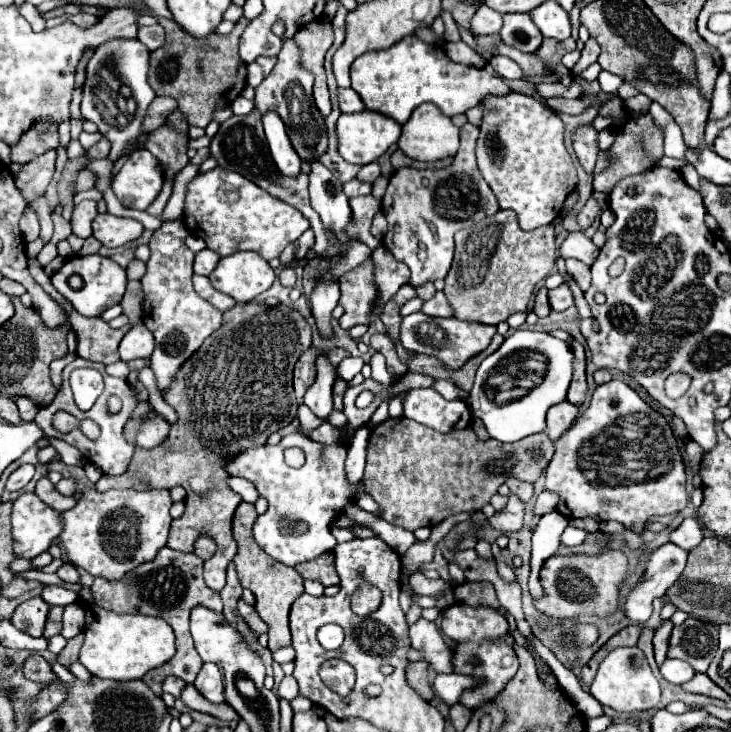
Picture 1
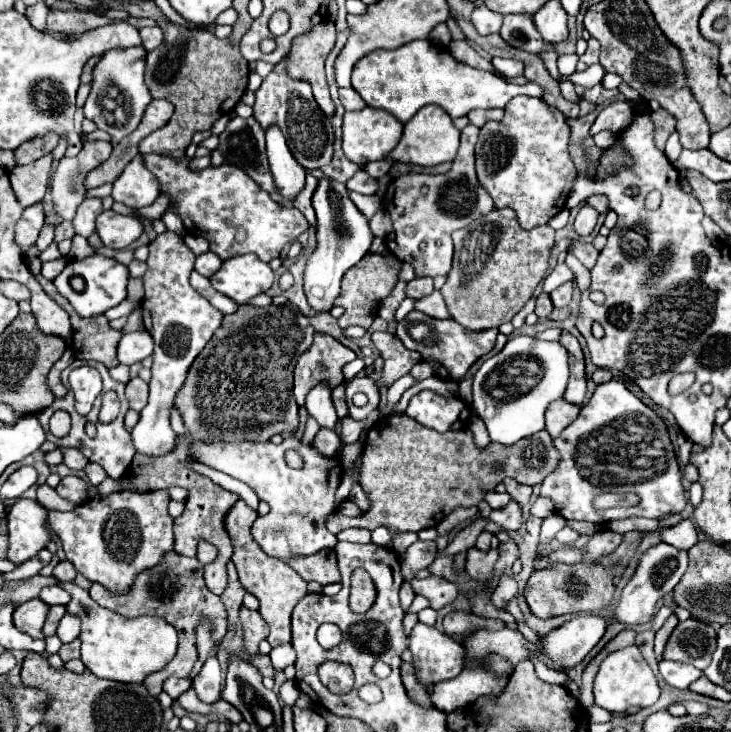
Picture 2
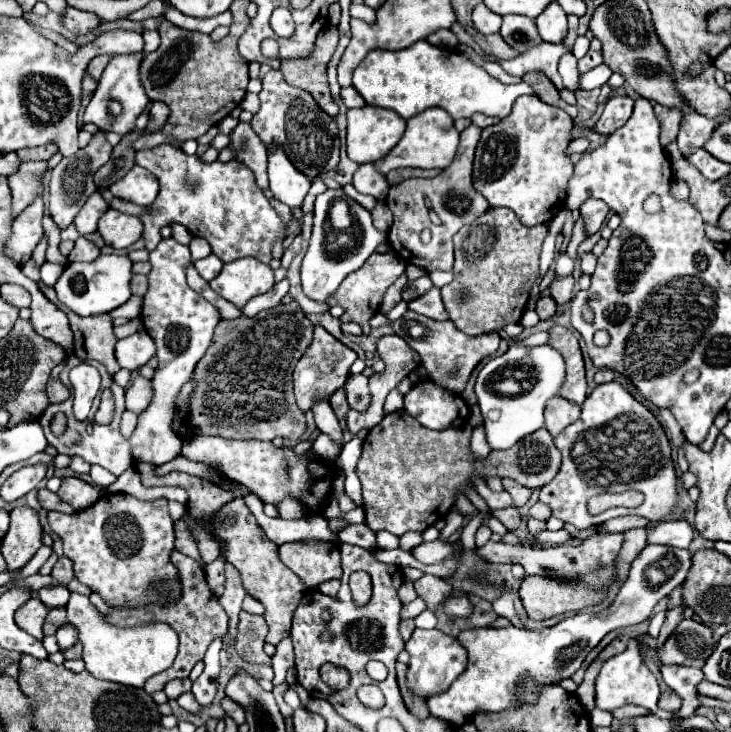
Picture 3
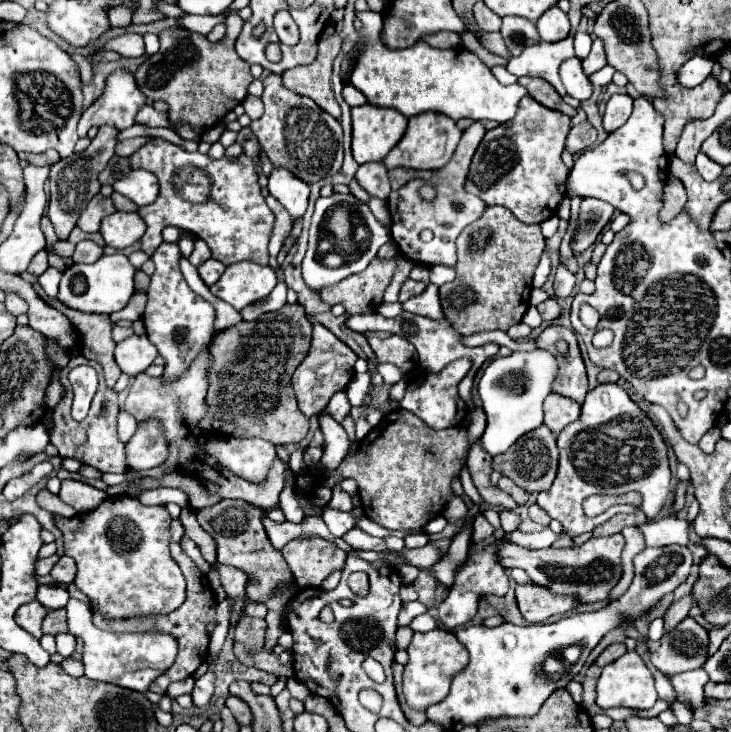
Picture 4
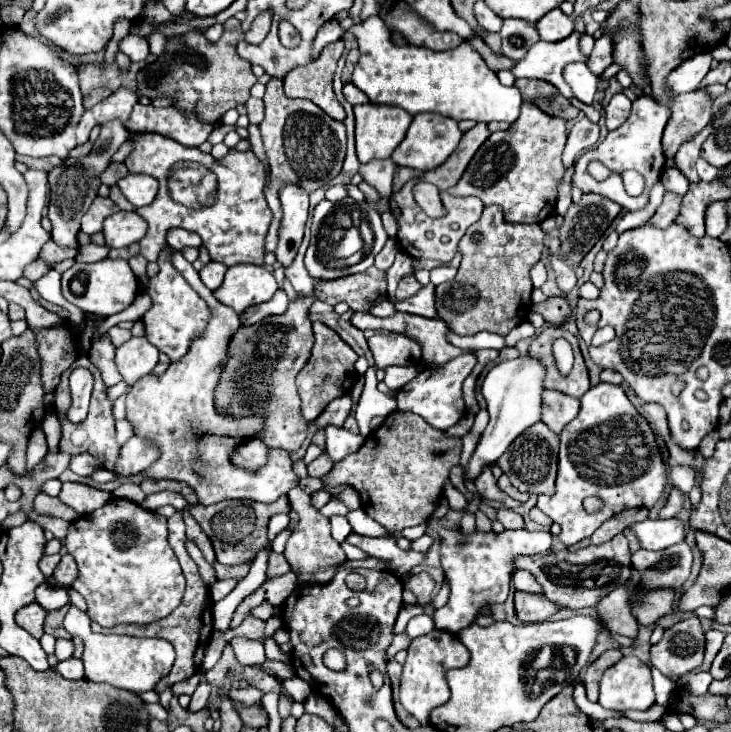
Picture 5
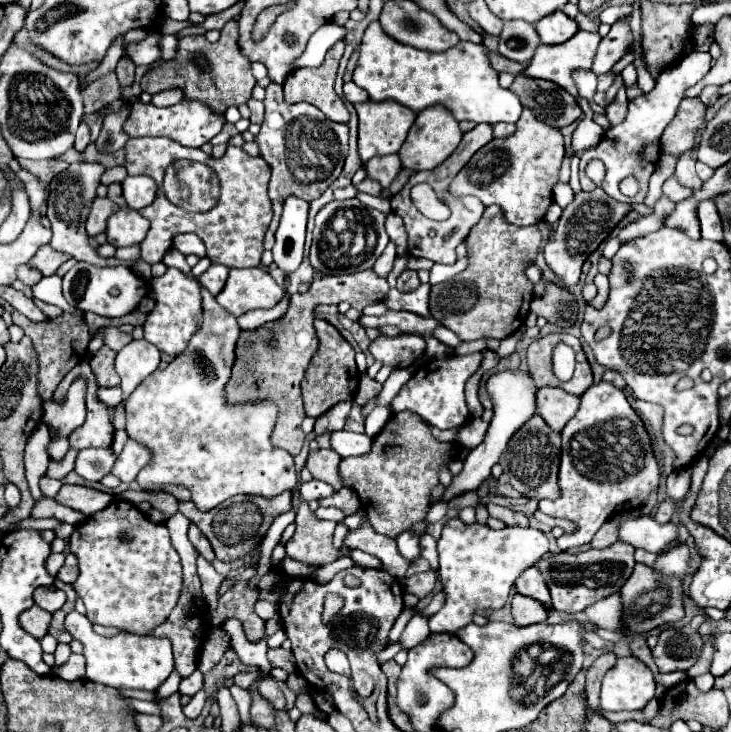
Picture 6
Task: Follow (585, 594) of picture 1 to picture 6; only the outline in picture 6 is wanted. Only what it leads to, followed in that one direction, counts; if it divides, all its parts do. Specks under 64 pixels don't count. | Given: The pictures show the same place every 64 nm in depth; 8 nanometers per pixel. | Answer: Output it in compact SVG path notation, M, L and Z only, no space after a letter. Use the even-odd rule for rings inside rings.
M516 594L512 598L512 616L516 626L530 626L530 624L544 622L548 616L548 610L542 604L536 604L534 600L528 600Z

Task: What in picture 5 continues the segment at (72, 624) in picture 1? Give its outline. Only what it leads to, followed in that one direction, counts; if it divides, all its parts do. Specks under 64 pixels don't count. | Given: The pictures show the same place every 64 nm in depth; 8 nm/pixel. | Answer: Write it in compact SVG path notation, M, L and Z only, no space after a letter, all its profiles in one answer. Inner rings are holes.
M56 640L54 656L58 658L58 662L62 662L62 660L68 660L72 656L72 650L74 650L72 640Z

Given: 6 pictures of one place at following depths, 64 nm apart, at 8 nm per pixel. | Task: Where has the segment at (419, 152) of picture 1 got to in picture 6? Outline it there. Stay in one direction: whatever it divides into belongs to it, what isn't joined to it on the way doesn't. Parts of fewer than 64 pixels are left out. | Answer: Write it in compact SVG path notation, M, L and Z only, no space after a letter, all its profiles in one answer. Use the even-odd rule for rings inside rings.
M430 106L424 112L418 114L414 126L410 128L410 134L406 138L406 142L402 144L398 156L404 164L404 168L408 170L434 170L436 166L440 166L460 144L462 140L462 132L458 128L456 118L452 116L452 112L446 106Z

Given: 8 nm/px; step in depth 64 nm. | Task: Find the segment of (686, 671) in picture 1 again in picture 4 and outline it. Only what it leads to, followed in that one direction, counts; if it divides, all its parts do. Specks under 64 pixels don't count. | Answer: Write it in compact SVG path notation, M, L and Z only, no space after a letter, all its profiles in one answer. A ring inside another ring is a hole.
M700 668L700 670L692 670L692 672L682 672L680 676L670 676L670 682L678 694L678 700L690 708L696 710L702 700L704 700L704 684L708 682L708 674Z

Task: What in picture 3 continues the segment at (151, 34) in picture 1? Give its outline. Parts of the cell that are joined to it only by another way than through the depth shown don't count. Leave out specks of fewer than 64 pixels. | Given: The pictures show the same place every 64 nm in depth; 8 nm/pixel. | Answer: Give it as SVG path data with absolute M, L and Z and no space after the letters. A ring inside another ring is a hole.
M146 30L142 36L144 36L144 42L146 42L146 46L144 46L144 52L146 52L146 54L148 54L148 52L154 52L154 50L160 46L160 36L158 36L156 30L154 30L154 32L152 32L152 30Z

